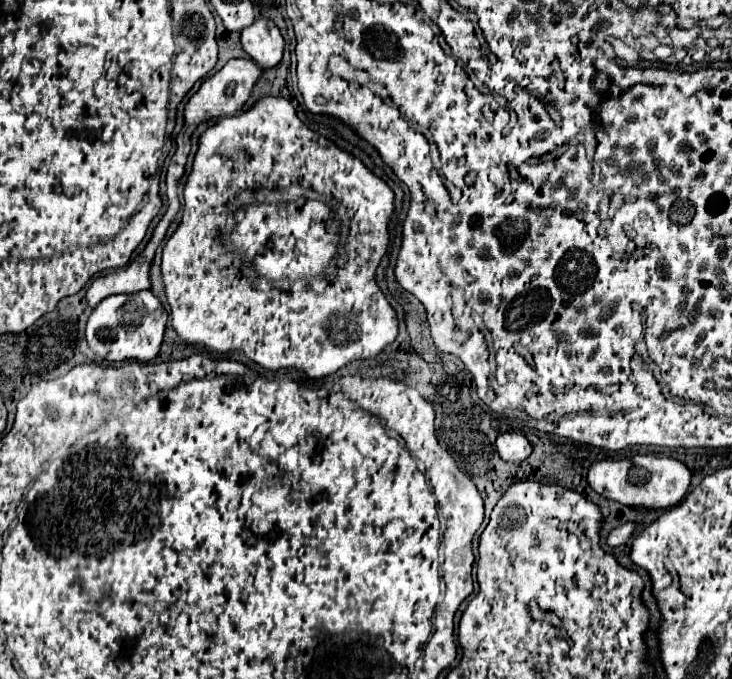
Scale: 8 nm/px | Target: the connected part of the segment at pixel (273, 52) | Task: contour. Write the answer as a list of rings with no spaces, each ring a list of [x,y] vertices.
[[[256,19],[252,25],[240,31],[244,51],[256,61],[258,67],[270,69],[280,63],[284,51],[284,39],[280,29],[270,19]]]

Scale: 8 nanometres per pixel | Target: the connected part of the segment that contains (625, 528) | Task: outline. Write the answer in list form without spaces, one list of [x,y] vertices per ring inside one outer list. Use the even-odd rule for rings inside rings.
[[[628,521],[628,523],[620,525],[618,529],[614,529],[614,531],[608,535],[608,545],[610,545],[610,547],[616,547],[616,545],[626,543],[626,541],[632,537],[632,533],[636,531],[636,527],[638,527],[636,521]]]

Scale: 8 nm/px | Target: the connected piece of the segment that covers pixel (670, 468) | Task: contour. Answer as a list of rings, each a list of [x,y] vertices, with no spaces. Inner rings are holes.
[[[634,455],[624,459],[602,459],[594,463],[588,471],[590,487],[622,505],[628,507],[648,507],[648,509],[668,509],[678,505],[688,493],[692,473],[690,469],[670,457],[654,457],[654,455]]]

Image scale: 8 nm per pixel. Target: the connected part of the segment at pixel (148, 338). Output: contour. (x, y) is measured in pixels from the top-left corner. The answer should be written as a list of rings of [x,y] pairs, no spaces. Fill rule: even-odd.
[[[152,291],[106,297],[90,315],[86,325],[86,341],[98,361],[150,361],[158,355],[168,315]]]

